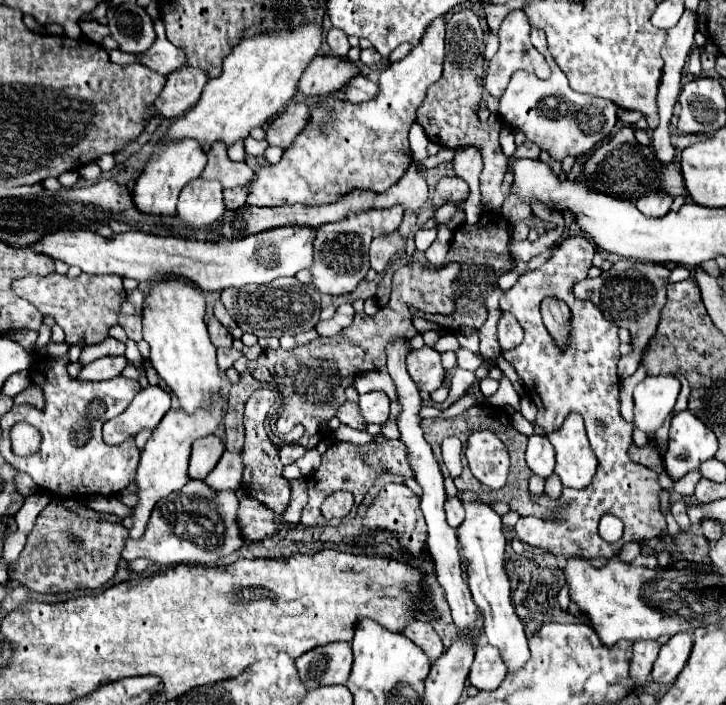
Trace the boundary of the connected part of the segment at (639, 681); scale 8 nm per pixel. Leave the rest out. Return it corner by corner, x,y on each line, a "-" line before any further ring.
637,641
633,645
633,657
631,657
631,679
635,685
645,685
649,681
651,667
657,659
659,653
659,643
657,641

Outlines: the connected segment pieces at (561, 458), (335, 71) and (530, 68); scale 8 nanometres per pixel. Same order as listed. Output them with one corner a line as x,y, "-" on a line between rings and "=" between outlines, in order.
569,413
561,429
547,433
547,439
555,449
555,473
563,487
583,489
589,485
597,469
597,459
589,447
583,417
579,417
579,413
=
315,57
299,79
299,93
303,95
325,95
343,89
351,77
361,71
355,63
341,57
=
511,11
503,19
503,23
499,27
499,51
489,61
489,69
487,69
487,75
485,75
485,87
493,97
503,95
503,91
505,91
505,87
507,87
507,83
509,83
509,79
515,71
527,71
527,73
533,73
541,79
547,79
551,75
545,57
539,51
535,51
535,47
529,41
529,29
531,27
529,27
527,15
523,11

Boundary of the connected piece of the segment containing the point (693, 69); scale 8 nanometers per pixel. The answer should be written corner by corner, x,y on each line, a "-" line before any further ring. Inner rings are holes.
697,47
697,49
693,49
693,53
689,55
689,65
687,65
687,69
689,69
689,73
693,73
695,77
699,77
699,73
701,73
701,59
699,59
701,51
703,51
703,47

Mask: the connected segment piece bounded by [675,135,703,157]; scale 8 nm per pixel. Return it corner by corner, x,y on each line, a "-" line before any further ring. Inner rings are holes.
677,135
675,137
675,149
677,149
677,157
679,157
679,153
687,147
687,145
693,145
695,141
701,141
703,137
701,135

